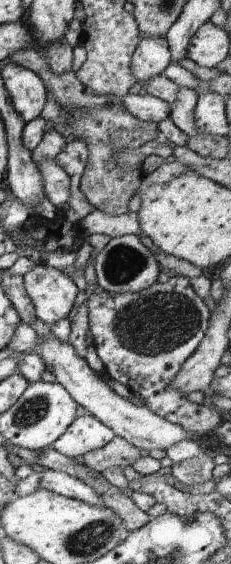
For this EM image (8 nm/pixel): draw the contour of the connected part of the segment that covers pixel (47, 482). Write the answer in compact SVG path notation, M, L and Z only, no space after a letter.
M47 469L40 473L40 478L40 486L55 494L80 500L92 507L109 508L88 484L66 472Z

